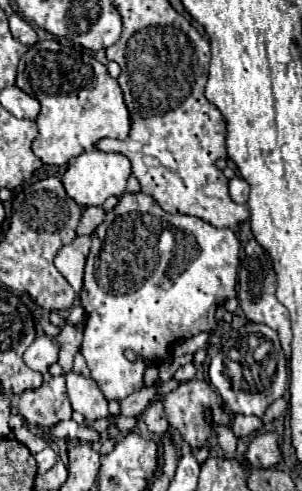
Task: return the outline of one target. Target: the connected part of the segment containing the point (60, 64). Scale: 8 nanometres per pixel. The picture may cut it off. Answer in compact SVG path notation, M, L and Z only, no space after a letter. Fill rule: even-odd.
M55 39L37 41L27 49L27 53L19 61L17 69L17 83L21 91L35 97L41 103L41 111L37 117L39 133L33 141L33 153L47 165L67 165L71 159L95 147L95 143L103 137L125 139L129 131L129 115L123 103L123 93L119 91L117 81L107 73L107 67L101 65L95 57L87 55L85 67L79 67L77 53L73 47L65 47Z

